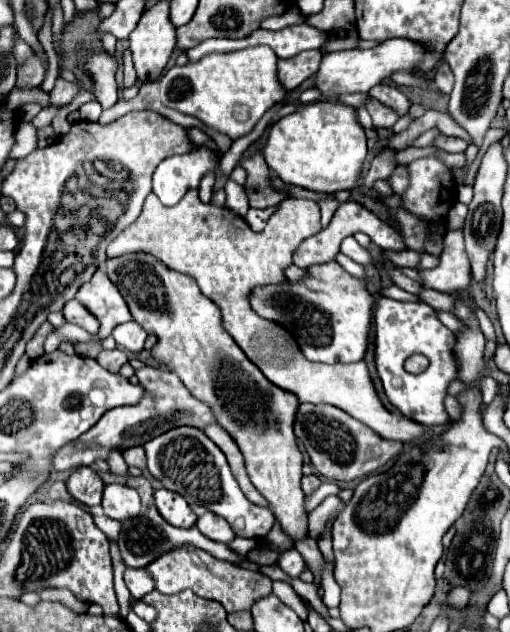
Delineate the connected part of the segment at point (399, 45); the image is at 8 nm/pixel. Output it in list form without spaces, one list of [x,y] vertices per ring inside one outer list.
[[[391,38],[389,42],[381,42],[373,50],[341,50],[323,54],[319,70],[315,74],[315,88],[321,92],[323,98],[335,98],[339,94],[353,94],[353,92],[369,92],[375,84],[379,84],[383,78],[389,78],[397,70],[413,72],[417,62],[421,62],[421,48],[415,42]]]

